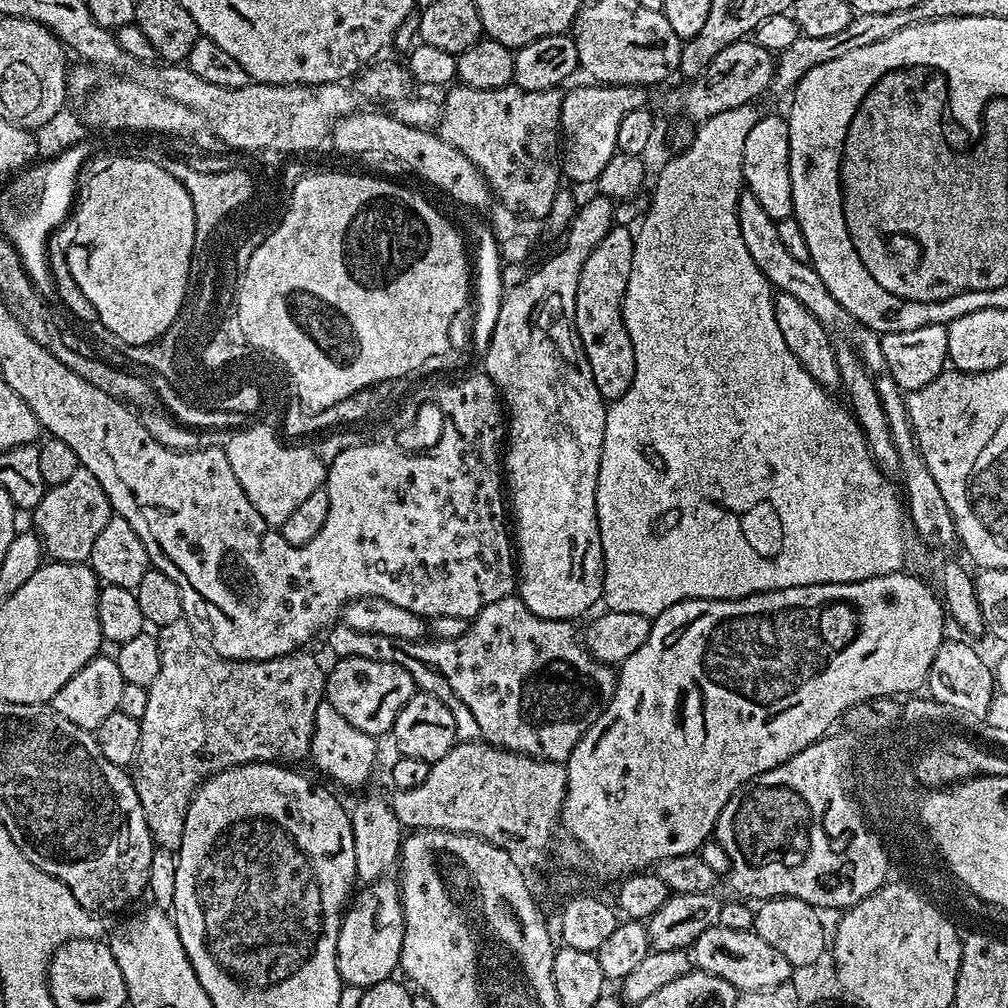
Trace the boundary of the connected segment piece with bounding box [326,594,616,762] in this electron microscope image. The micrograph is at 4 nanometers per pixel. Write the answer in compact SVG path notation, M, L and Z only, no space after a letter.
M513 594L502 598L498 602L490 602L479 614L472 617L468 629L458 638L442 640L439 638L425 638L423 640L403 640L402 638L386 638L386 634L362 634L362 630L350 630L343 622L336 622L327 629L328 648L333 652L333 657L345 660L346 658L370 658L382 662L394 662L402 666L410 674L410 678L416 683L417 689L428 692L438 702L442 702L454 714L456 723L456 734L460 740L483 740L485 744L495 744L497 748L508 748L511 752L521 752L527 756L537 756L539 760L554 760L566 762L578 746L582 734L590 730L592 723L600 717L602 710L612 701L612 695L616 689L616 672L600 660L595 660L588 649L585 648L583 639L578 635L577 625L571 620L547 620L538 614L534 614L527 606L520 601L519 595Z

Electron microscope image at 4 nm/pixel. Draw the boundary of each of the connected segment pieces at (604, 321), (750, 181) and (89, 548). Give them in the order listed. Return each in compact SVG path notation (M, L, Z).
M617 227L608 232L598 242L590 254L590 258L586 258L582 278L578 278L576 329L594 374L594 386L598 386L598 394L602 394L605 401L608 402L622 398L622 394L626 394L626 390L630 390L630 382L634 382L634 346L630 342L630 334L626 334L624 325L624 295L626 294L626 282L630 278L630 266L634 258L633 239L634 232L631 227Z
M761 115L760 121L752 127L752 132L746 134L744 147L744 184L747 191L758 198L758 203L770 218L777 222L787 220L793 215L792 211L792 183L790 182L790 142L788 141L788 122L783 115Z
M82 467L74 470L74 474L68 481L51 485L45 491L42 502L38 502L38 506L31 509L30 512L33 524L31 527L40 537L40 543L43 544L45 553L53 561L61 564L85 563L92 555L94 541L98 538L98 534L102 534L106 522L113 515L112 504L106 498L106 490L102 490L102 482L98 482L98 478L94 478L94 474L90 474L90 470Z

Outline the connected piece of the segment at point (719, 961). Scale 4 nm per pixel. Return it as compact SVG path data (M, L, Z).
M719 926L706 929L690 946L693 965L701 972L709 972L730 982L740 992L757 992L782 986L793 979L794 969L770 942L762 942L755 930L726 930Z

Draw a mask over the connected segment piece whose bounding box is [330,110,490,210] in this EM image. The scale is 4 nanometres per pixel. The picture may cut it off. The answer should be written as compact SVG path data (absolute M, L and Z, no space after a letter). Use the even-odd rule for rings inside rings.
M357 110L350 116L344 116L332 126L330 144L340 152L353 152L356 156L368 156L373 152L376 156L393 156L400 164L412 168L416 176L421 176L428 184L441 188L445 197L467 208L484 210L490 201L490 189L472 162L450 142L442 142L435 131L426 128L406 126L406 122L398 122L387 111L372 110L363 112Z

